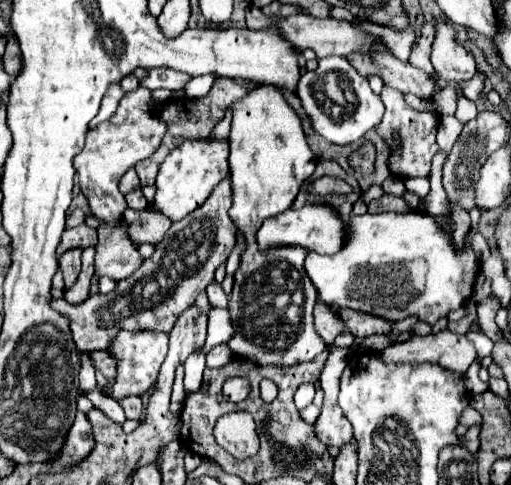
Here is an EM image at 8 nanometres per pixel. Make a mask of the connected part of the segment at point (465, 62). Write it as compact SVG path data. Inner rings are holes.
M438 24L432 44L432 64L440 80L462 84L476 74L474 56L456 42L452 26Z

